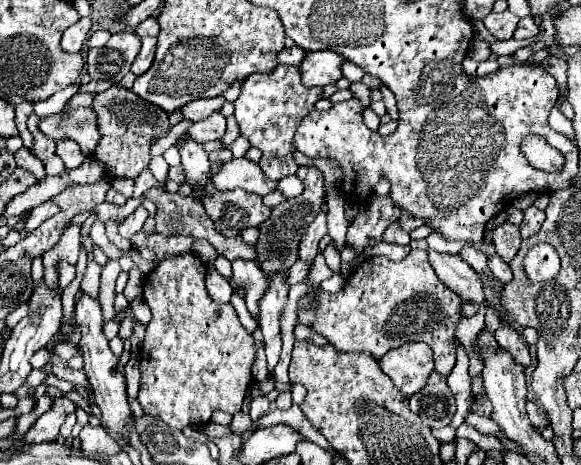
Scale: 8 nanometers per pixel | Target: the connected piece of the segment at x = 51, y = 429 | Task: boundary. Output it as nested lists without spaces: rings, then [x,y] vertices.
[[[65,397],[55,399],[55,405],[43,413],[35,425],[25,433],[25,441],[27,443],[47,443],[47,441],[55,441],[55,437],[59,435],[61,425],[65,423],[67,415],[75,413],[77,405]]]

